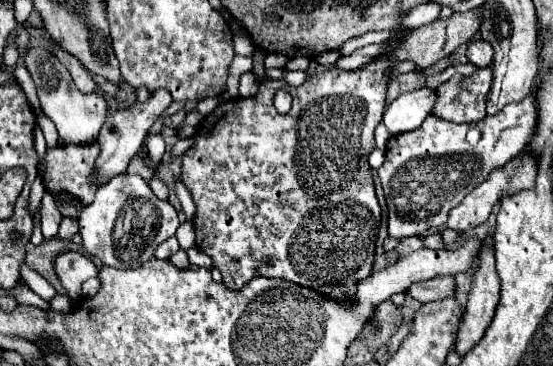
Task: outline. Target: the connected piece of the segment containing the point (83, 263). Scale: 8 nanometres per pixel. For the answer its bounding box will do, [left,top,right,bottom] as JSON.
[55,251,97,301]

